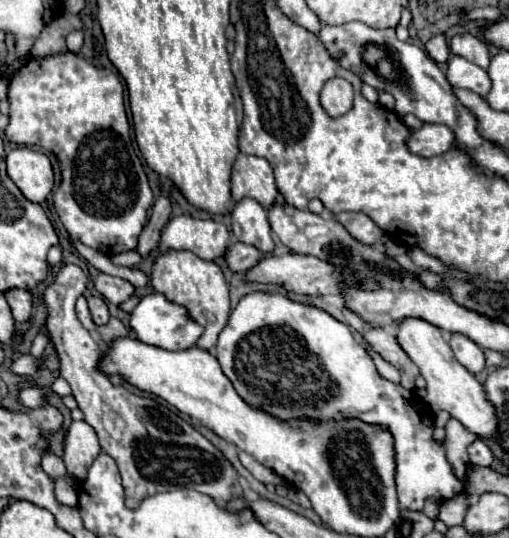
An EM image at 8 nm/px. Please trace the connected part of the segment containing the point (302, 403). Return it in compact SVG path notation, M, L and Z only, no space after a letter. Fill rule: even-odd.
M247 294L229 314L229 322L221 330L215 358L243 402L247 402L255 410L273 414L281 422L297 418L309 418L311 422L339 422L341 418L357 418L373 426L385 426L385 430L389 430L389 434L393 436L395 484L401 510L423 510L423 504L429 500L443 504L457 498L459 494L465 494L463 482L453 474L453 466L449 466L449 460L445 458L443 442L433 438L433 420L431 414L421 408L421 400L401 384L393 384L381 378L381 374L377 374L373 358L353 338L349 326L335 320L327 312L291 302L279 294Z

